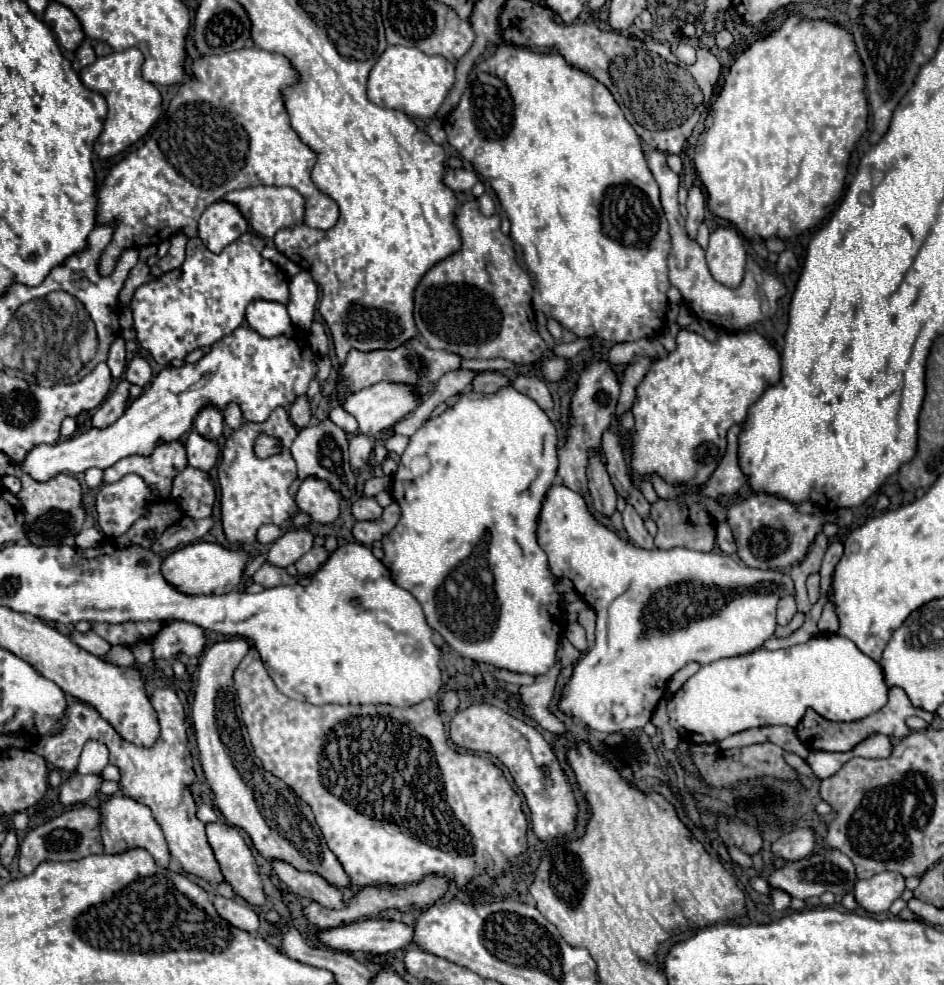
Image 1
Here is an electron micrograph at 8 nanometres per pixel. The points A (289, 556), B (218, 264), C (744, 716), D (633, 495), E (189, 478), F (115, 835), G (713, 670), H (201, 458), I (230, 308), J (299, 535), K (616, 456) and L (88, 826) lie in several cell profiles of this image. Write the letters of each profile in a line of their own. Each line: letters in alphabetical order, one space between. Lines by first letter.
A J
B I
C G
D K
E
F
H
L

